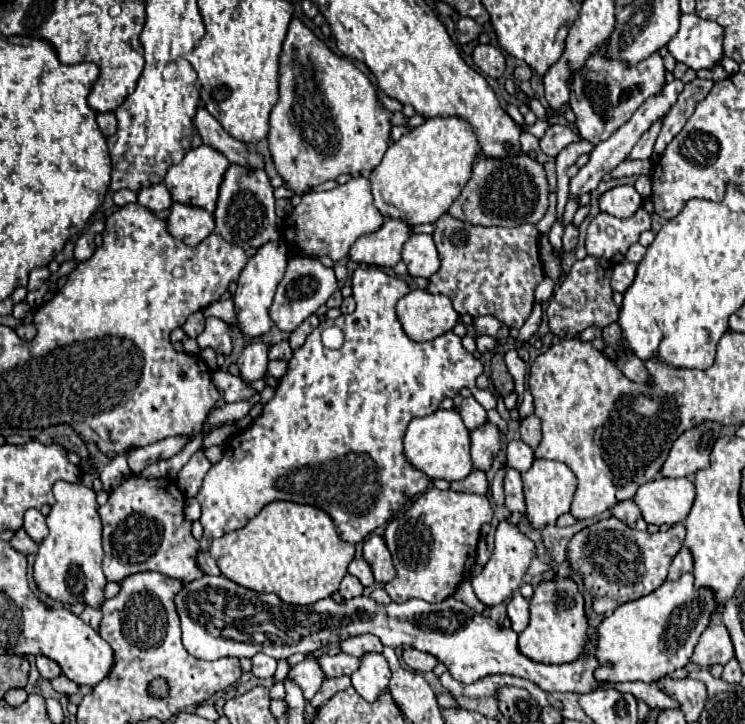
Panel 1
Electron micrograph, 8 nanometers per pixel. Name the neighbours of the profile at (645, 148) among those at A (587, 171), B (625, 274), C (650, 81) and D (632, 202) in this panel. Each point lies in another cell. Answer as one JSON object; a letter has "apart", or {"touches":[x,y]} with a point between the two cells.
{"A":{"touches":[641,135]},"B":"apart","C":"apart","D":"apart"}

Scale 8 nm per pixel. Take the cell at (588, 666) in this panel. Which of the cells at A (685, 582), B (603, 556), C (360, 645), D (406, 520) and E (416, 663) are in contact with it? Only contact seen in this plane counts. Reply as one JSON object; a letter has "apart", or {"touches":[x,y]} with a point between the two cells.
{"A":{"touches":[599,660]},"B":"apart","C":{"touches":[365,633]},"D":{"touches":[421,599]},"E":{"touches":[422,651]}}

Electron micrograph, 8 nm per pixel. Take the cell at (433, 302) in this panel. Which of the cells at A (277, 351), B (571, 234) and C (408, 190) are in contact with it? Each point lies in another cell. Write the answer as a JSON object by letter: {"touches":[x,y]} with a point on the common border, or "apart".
{"A":"apart","B":"apart","C":"apart"}

